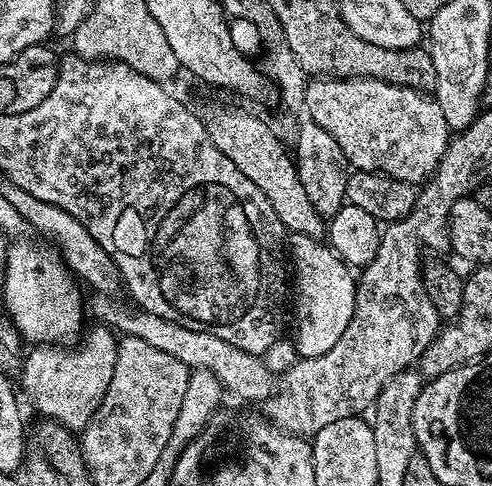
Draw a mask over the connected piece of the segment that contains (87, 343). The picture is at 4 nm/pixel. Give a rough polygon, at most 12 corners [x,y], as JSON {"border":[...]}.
{"border":[[97,323],[75,347],[34,344],[20,392],[84,431],[115,375],[118,338]]}

